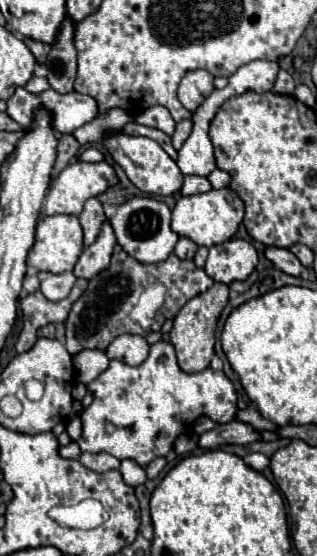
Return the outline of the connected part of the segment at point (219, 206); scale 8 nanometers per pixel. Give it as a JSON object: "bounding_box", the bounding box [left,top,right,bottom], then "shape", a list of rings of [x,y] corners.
{"bounding_box":[172,187,244,247],"shape":[[[230,187],[212,189],[208,193],[190,195],[190,197],[180,197],[176,201],[176,207],[172,209],[172,229],[180,237],[188,237],[196,245],[204,245],[204,247],[212,247],[234,237],[242,219],[244,219],[244,203],[238,197],[238,193],[232,191]]]}

